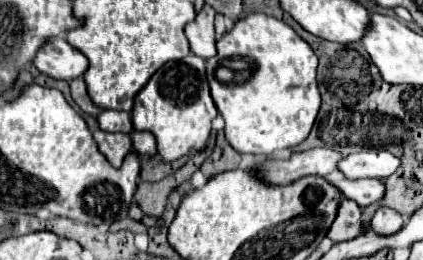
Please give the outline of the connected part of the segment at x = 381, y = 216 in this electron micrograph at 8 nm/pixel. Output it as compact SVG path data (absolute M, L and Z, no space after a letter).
M381 207L377 209L375 217L371 219L371 229L377 233L377 235L395 235L401 227L403 227L403 217L393 211L393 209L387 209L387 207Z

